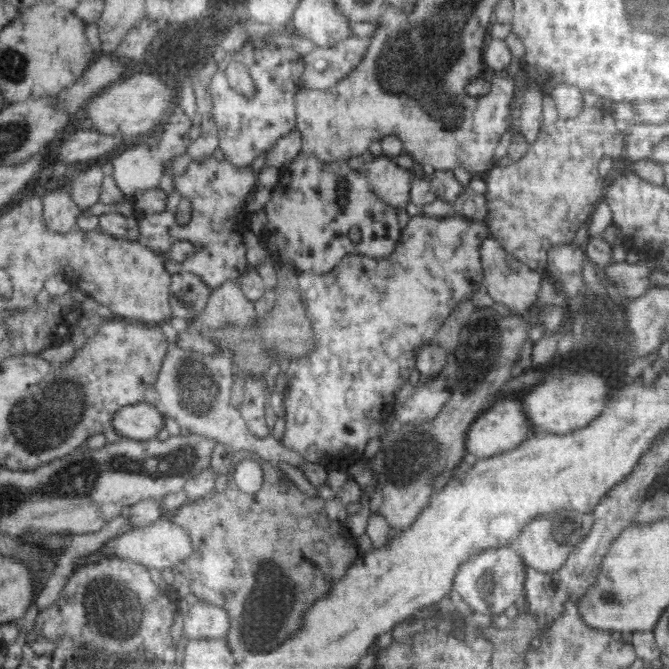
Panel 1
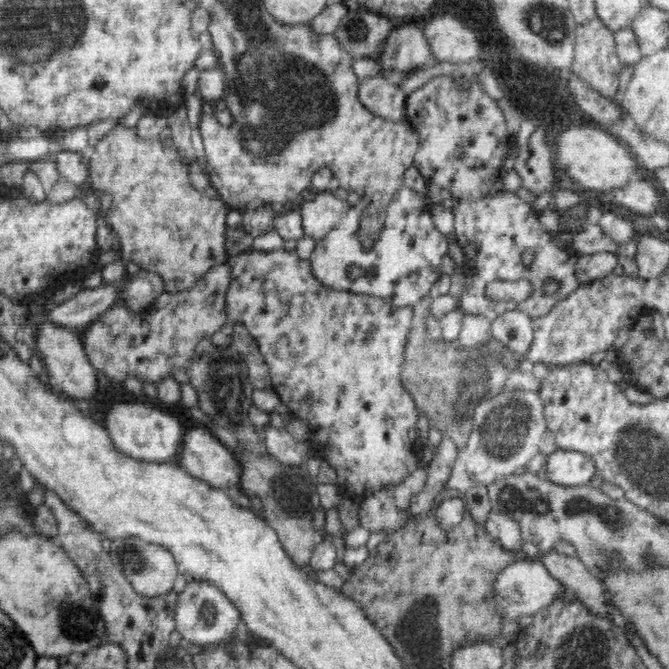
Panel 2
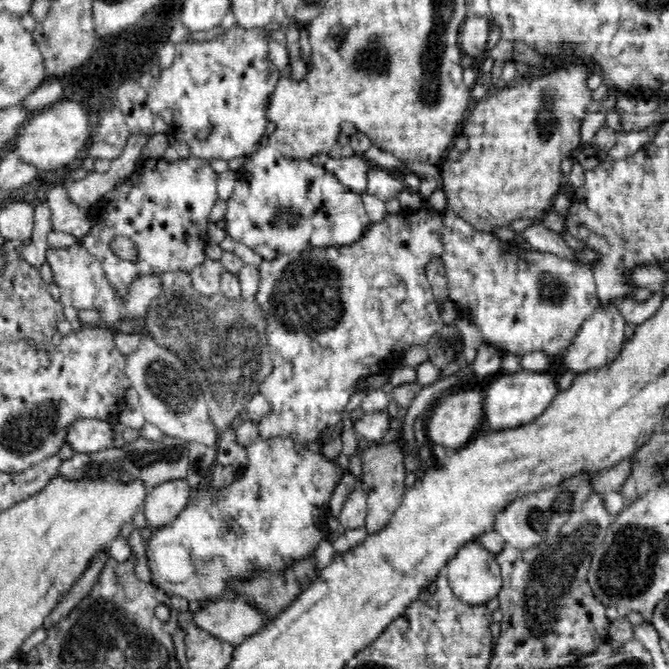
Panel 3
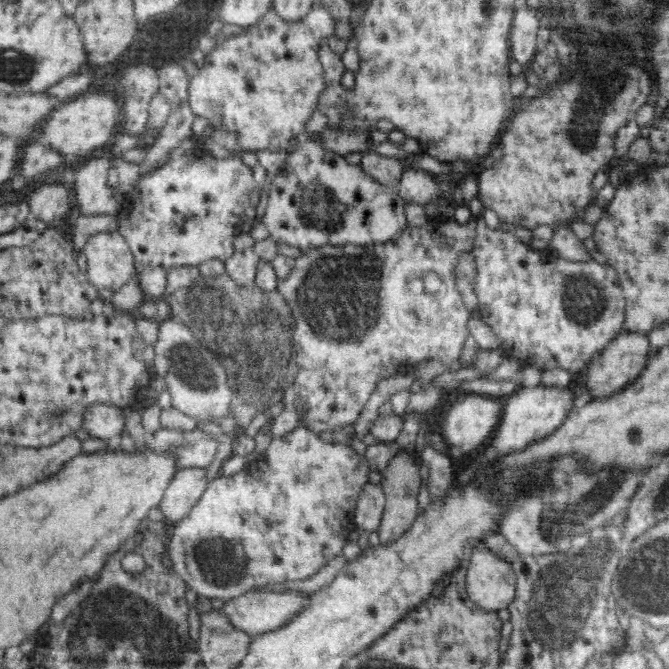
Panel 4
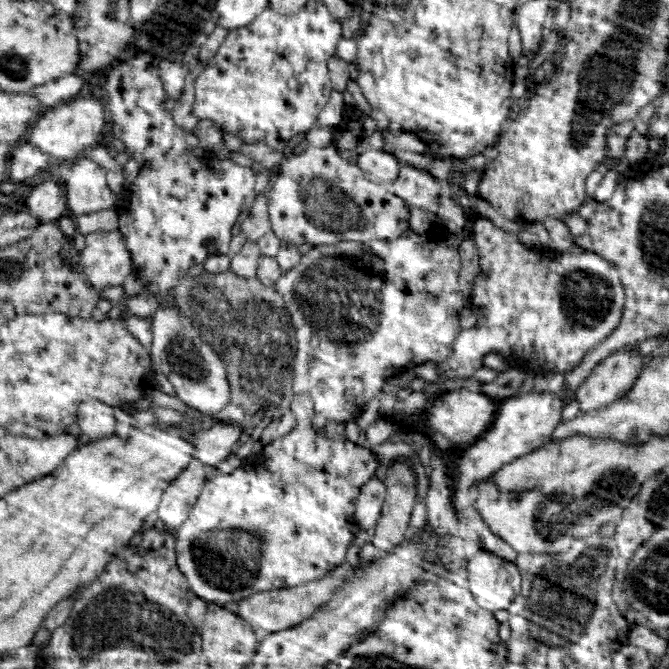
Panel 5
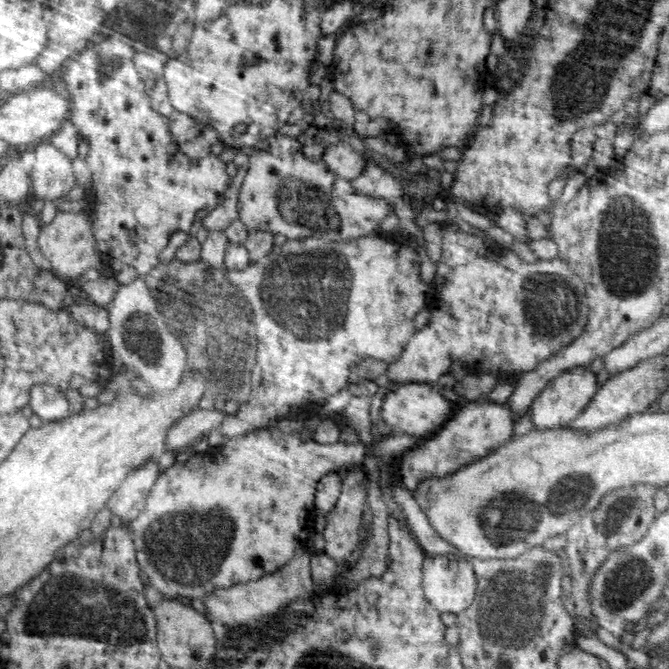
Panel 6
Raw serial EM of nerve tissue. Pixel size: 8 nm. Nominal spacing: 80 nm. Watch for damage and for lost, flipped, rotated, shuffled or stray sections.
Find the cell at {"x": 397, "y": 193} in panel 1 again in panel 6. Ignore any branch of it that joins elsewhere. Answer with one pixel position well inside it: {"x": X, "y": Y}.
{"x": 342, "y": 160}

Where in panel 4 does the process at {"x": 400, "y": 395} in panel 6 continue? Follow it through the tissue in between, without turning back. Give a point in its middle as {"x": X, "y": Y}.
{"x": 470, "y": 421}

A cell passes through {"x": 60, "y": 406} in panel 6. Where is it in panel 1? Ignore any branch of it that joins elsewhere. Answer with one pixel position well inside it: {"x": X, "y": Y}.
{"x": 141, "y": 422}

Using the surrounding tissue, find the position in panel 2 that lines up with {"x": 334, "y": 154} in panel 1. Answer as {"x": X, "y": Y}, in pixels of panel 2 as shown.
{"x": 377, "y": 192}

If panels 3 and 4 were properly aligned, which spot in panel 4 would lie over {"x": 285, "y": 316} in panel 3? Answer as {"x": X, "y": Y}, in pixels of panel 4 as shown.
{"x": 314, "y": 313}

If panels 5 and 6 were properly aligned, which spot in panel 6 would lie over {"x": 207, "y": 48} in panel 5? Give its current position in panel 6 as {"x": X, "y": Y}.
{"x": 181, "y": 40}

